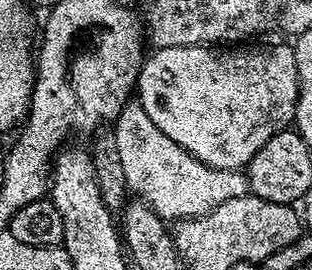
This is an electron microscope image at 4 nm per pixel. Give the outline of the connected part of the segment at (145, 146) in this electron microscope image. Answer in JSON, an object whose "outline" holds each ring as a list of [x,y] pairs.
{"outline":[[[127,102],[117,120],[113,121],[112,131],[120,163],[124,166],[127,189],[167,222],[203,216],[220,206],[220,202],[240,198],[250,192],[245,171],[213,168],[200,162],[191,152],[184,150],[184,146],[172,142],[172,138],[168,138],[168,134],[164,134],[164,130],[160,130],[148,114],[144,114],[142,104]]]}

